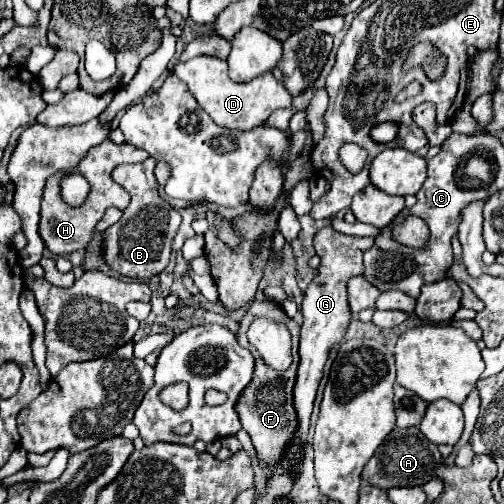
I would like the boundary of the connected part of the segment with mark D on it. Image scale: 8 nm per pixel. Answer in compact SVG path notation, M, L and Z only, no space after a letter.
M196 56L188 62L176 64L172 72L188 84L200 108L208 112L218 126L250 130L254 126L264 124L274 110L292 104L290 92L272 76L272 72L264 72L264 76L256 76L256 80L250 80L246 84L236 84L228 78L228 64L220 58Z

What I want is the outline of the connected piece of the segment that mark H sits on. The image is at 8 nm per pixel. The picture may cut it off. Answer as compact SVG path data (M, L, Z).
M104 140L102 144L92 146L76 168L82 176L86 176L86 180L92 186L90 196L88 196L88 200L82 208L66 206L60 198L60 186L58 186L60 178L58 178L58 174L50 176L48 182L46 182L46 188L44 188L44 198L42 198L42 208L40 208L40 226L38 226L40 238L44 240L44 246L56 256L70 254L70 252L76 252L76 250L84 250L88 246L88 242L92 240L92 230L100 222L100 218L104 216L106 208L110 208L110 206L126 208L128 202L130 202L128 192L112 180L110 172L118 164L136 164L136 162L144 162L146 158L148 158L148 154L144 150L138 150L138 148L134 148L132 144L126 144L126 142L124 144L114 144L112 140Z

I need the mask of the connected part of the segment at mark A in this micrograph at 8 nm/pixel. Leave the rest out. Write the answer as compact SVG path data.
M394 428L386 440L380 444L376 454L362 470L362 480L388 490L388 488L408 488L408 486L424 486L428 480L436 476L438 466L442 464L442 456L438 446L432 444L418 428Z

